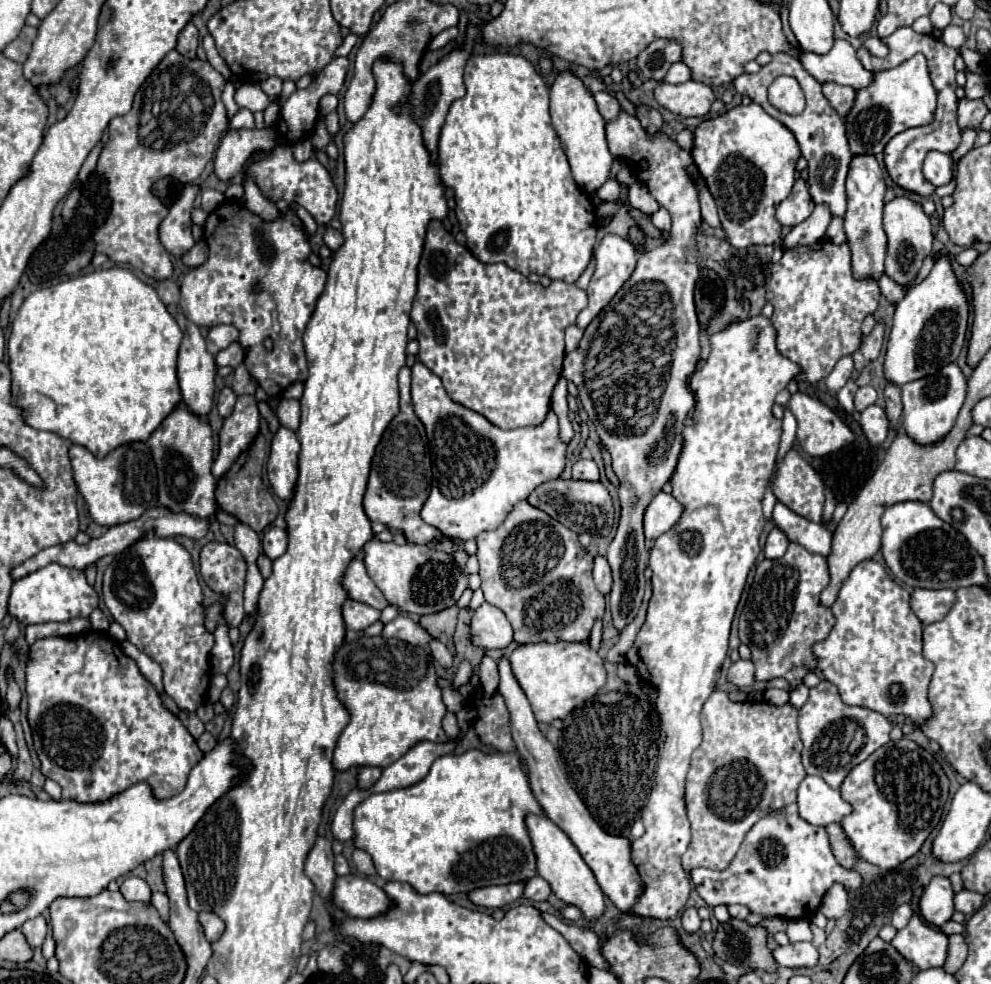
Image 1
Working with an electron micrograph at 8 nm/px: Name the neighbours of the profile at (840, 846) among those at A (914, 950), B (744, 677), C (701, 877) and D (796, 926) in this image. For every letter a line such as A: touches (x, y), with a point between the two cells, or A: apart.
A: apart
B: apart
C: touches (833, 852)
D: apart

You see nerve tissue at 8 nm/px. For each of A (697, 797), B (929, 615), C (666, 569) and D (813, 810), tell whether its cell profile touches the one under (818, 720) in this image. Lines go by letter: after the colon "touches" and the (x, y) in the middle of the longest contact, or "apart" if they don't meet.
A: touches (802, 743)
B: apart
C: apart
D: touches (823, 780)

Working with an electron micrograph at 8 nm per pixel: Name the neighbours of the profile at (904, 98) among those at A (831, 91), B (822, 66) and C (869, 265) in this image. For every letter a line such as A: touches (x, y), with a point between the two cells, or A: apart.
A: touches (851, 106)
B: touches (869, 84)
C: touches (865, 153)

